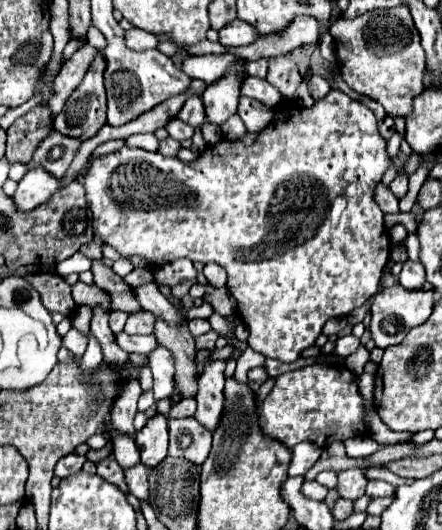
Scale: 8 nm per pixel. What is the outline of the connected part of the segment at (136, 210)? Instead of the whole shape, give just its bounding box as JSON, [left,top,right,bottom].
[84,90,392,362]

